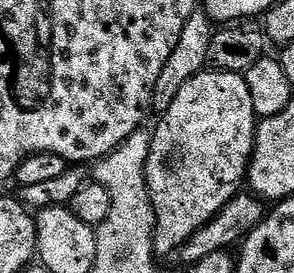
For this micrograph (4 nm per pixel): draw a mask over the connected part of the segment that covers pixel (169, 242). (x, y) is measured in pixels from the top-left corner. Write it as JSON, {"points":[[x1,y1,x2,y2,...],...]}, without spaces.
{"points":[[211,69,189,78,159,118,162,119,158,127,150,134,150,151,146,156,146,193,149,209,150,206,154,209,152,250,161,256,173,255,239,193,238,185,243,185,254,146,256,115,245,77,238,72]]}

